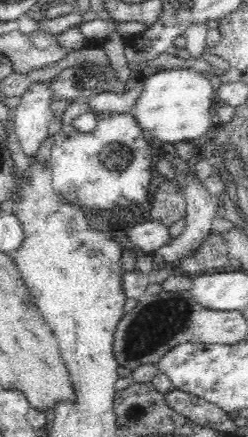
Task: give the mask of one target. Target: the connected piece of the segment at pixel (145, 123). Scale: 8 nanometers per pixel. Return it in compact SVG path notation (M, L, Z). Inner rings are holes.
M176 67L158 69L142 75L144 78L143 92L133 107L140 127L147 138L156 137L166 145L180 141L206 140L206 132L212 126L210 108L214 104L214 88L212 82L193 69Z

